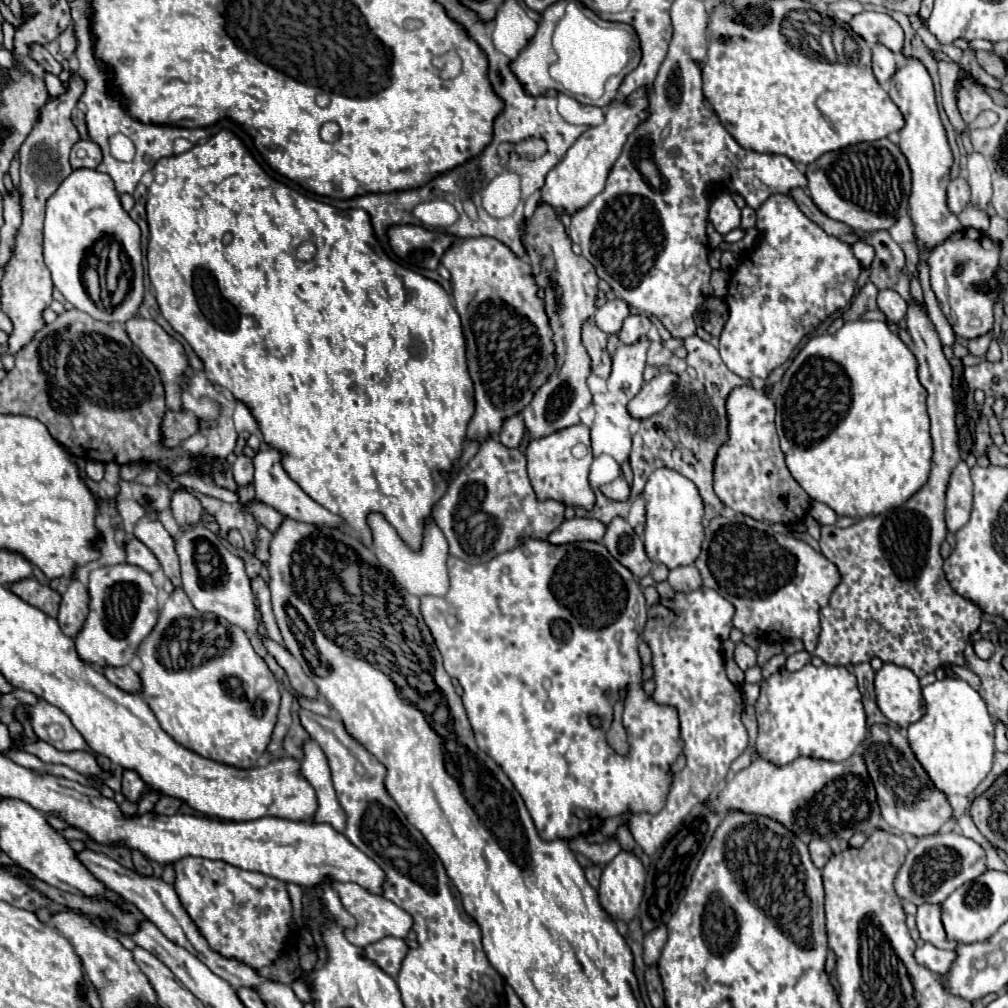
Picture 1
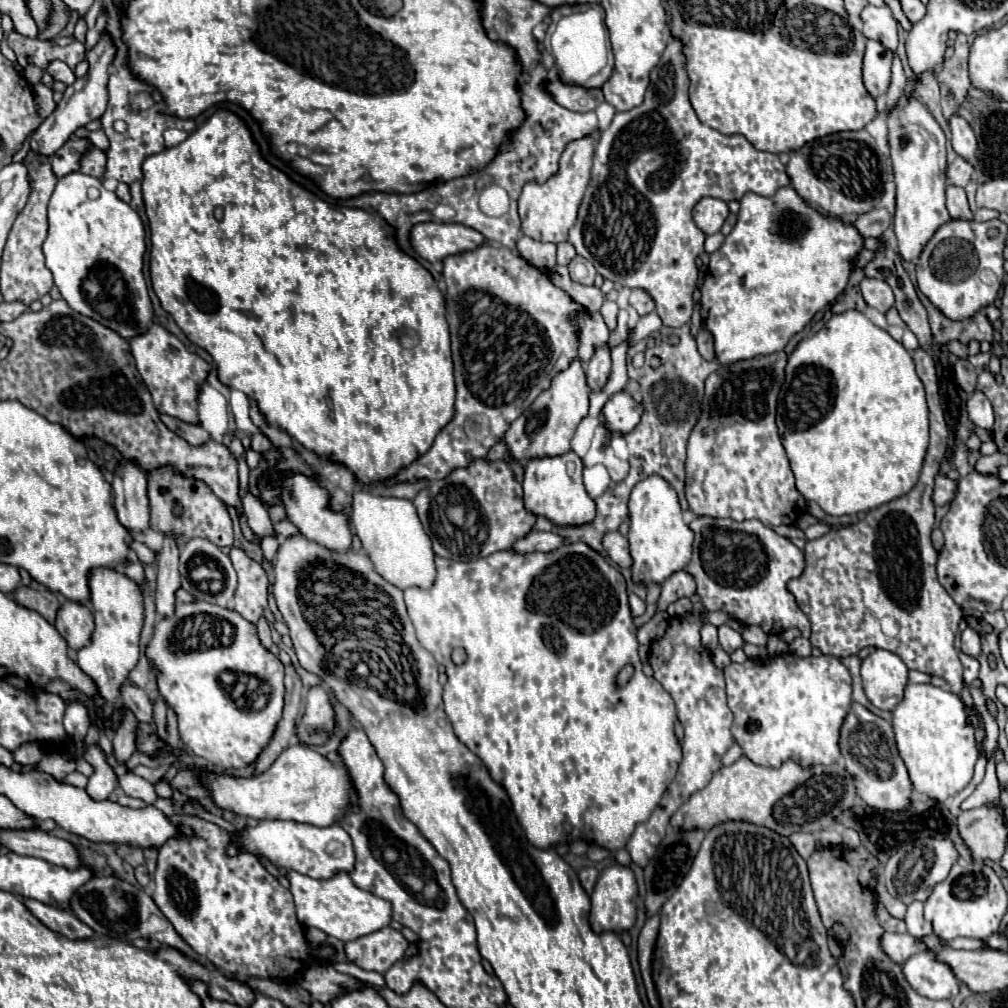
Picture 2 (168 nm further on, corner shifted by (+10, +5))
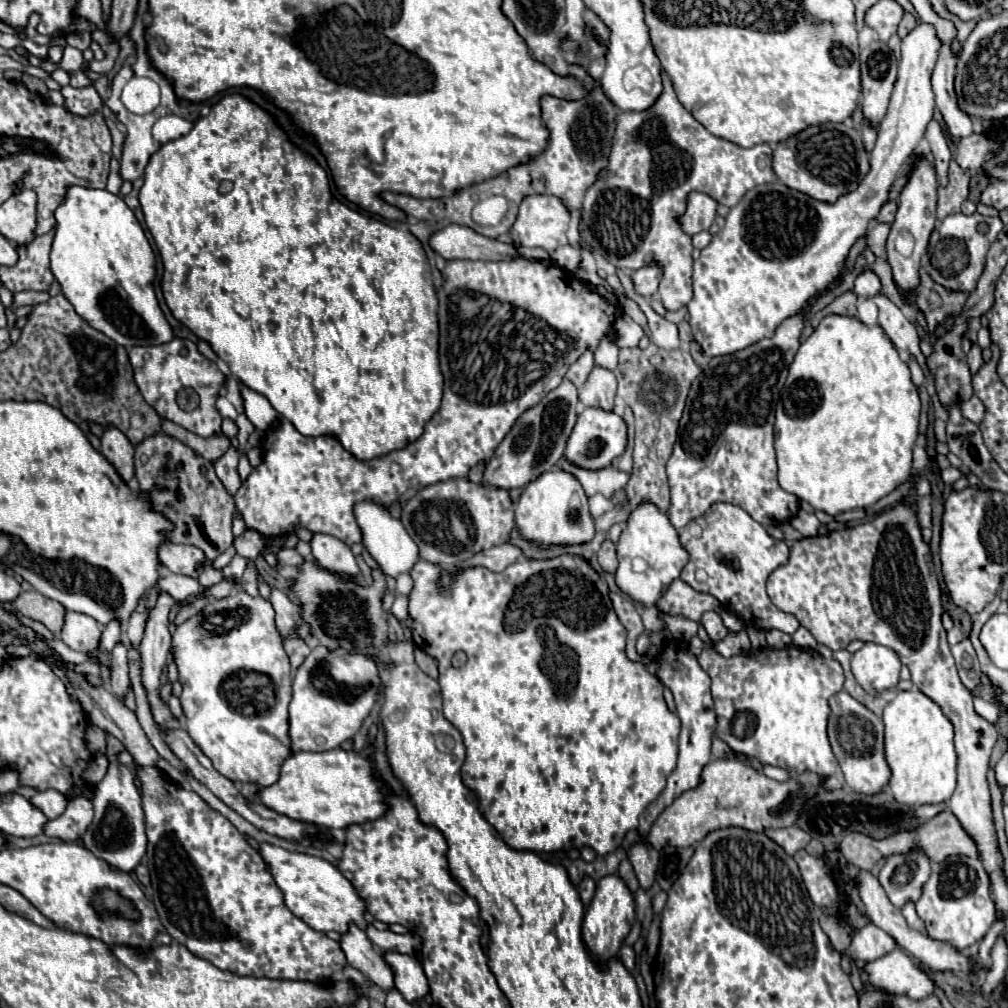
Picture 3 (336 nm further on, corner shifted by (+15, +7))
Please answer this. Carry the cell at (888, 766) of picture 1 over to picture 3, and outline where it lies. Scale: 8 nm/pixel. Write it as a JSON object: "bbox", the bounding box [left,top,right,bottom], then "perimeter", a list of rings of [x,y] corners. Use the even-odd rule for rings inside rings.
{"bbox":[829,691,889,795],"perimeter":[[[839,691],[829,699],[831,715],[829,715],[829,743],[833,747],[833,753],[843,769],[845,783],[865,795],[879,793],[883,787],[887,787],[889,781],[889,767],[885,765],[883,755],[883,721],[871,713],[865,705],[855,701],[847,691]]]}

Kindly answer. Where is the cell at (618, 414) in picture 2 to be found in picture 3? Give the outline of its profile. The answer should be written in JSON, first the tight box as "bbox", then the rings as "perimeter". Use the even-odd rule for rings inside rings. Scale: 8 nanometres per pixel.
{"bbox":[565,409,627,469],"perimeter":[[[583,409],[577,417],[573,433],[569,435],[565,447],[565,459],[583,469],[605,469],[613,463],[613,459],[621,457],[627,447],[627,425],[617,413],[605,413],[603,409]]]}

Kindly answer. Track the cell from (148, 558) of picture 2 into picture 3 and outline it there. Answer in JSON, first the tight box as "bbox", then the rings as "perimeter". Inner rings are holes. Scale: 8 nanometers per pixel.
{"bbox":[159,543,207,577],"perimeter":[[[177,543],[161,545],[159,561],[173,573],[181,573],[181,575],[189,575],[189,577],[197,577],[199,567],[207,565],[207,557],[199,547],[177,545]]]}

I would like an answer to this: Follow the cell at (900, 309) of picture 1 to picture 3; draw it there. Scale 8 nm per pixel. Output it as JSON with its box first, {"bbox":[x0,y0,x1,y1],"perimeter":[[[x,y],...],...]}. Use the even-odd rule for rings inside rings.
{"bbox":[853,269,881,297],"perimeter":[[[865,269],[863,273],[857,275],[857,279],[855,279],[855,289],[853,289],[853,291],[855,291],[857,295],[863,295],[863,297],[873,297],[873,295],[877,295],[877,293],[881,291],[879,277],[877,277],[873,271]]]}

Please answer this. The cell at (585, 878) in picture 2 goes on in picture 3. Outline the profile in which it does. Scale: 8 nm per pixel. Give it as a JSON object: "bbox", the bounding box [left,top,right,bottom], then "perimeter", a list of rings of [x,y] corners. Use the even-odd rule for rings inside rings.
{"bbox":[577,877,595,905],"perimeter":[[[585,877],[585,879],[579,883],[577,891],[579,891],[579,897],[581,897],[583,905],[589,905],[589,901],[593,899],[593,893],[595,893],[595,881],[589,879],[589,877]]]}

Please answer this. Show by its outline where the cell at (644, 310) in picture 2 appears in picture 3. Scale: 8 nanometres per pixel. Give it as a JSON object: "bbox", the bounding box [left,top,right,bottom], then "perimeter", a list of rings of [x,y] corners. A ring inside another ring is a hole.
{"bbox":[633,263,661,297],"perimeter":[[[649,263],[641,269],[637,269],[633,273],[633,283],[635,283],[635,289],[637,293],[645,295],[645,297],[651,297],[655,291],[657,291],[657,285],[661,281],[661,267],[657,263]]]}

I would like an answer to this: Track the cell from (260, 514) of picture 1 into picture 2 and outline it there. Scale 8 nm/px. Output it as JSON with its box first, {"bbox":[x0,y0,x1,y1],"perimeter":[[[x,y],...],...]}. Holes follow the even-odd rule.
{"bbox":[272,521,298,539],"perimeter":[[[274,521],[272,525],[274,525],[274,531],[278,533],[280,539],[286,539],[286,537],[298,533],[298,529],[292,523],[288,523],[288,521]]]}

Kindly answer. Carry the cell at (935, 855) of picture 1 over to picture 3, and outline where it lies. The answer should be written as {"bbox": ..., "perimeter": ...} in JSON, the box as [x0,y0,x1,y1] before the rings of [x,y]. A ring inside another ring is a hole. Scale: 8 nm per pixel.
{"bbox":[879,849,931,907],"perimeter":[[[915,849],[907,855],[893,855],[885,861],[879,883],[883,885],[889,901],[895,907],[903,907],[907,901],[917,901],[921,897],[921,887],[929,879],[931,861]]]}

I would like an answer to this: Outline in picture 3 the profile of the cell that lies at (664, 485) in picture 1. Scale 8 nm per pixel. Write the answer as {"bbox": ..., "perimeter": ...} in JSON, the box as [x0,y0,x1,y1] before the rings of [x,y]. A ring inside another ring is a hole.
{"bbox":[615,503,689,607],"perimeter":[[[643,503],[631,513],[617,541],[617,559],[619,559],[619,567],[615,571],[617,587],[633,601],[645,607],[653,607],[659,601],[661,593],[665,593],[665,589],[671,585],[671,581],[679,577],[689,555],[685,553],[685,549],[681,549],[679,535],[669,523],[667,515],[661,513],[653,503]]]}

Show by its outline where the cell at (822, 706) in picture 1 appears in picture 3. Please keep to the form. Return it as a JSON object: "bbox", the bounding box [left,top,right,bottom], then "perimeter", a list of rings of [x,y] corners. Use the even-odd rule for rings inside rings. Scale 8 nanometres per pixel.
{"bbox":[697,647,843,775],"perimeter":[[[705,647],[697,661],[711,677],[717,737],[733,751],[753,755],[763,765],[783,767],[789,773],[811,771],[817,775],[833,775],[837,771],[837,759],[827,739],[827,699],[843,689],[839,661],[797,647],[767,647],[729,659]]]}

